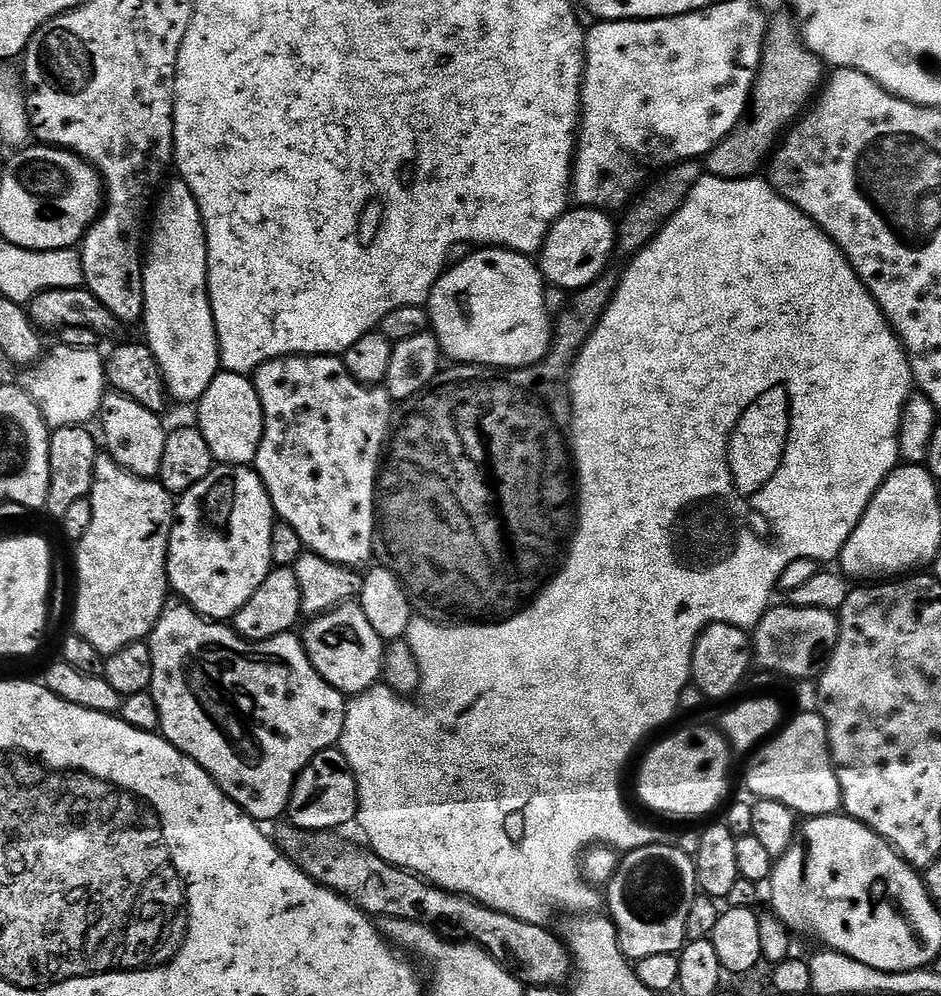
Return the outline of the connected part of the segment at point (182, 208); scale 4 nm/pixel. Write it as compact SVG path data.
M179 178L173 180L172 185L168 184L160 192L164 197L160 221L151 224L154 240L148 243L146 263L142 268L144 311L146 321L148 320L146 344L156 356L167 391L171 395L173 392L180 400L196 402L206 394L217 373L221 371L220 338L216 332L212 299L208 296L208 236L204 233L204 219L190 186Z

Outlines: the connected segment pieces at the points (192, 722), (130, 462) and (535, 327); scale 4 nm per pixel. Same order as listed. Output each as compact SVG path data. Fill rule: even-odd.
M183 602L173 603L165 608L163 616L156 624L150 637L152 650L152 661L154 662L154 678L150 689L150 697L156 703L156 712L160 715L162 735L169 740L179 752L184 753L198 766L202 766L208 775L216 781L216 785L223 790L224 794L235 802L242 811L248 813L253 820L265 822L264 820L276 820L280 815L289 811L292 802L292 792L296 788L296 782L301 772L312 763L312 760L320 752L327 752L333 746L339 745L340 737L344 734L344 724L348 718L349 701L345 693L339 692L326 678L318 674L313 666L312 659L304 649L304 641L299 635L285 634L275 636L273 640L245 640L235 627L224 622L213 622L200 615L199 612L189 608Z
M123 394L109 395L105 399L103 411L104 436L108 439L107 455L113 456L117 464L136 476L159 477L169 437L169 433L164 432L161 417L152 412L147 405L140 404L133 396Z
M484 246L481 247L479 250L480 252L476 252L473 254L473 256L468 256L465 258L464 261L461 262L460 265L455 268L455 266L449 267L447 271L445 271L444 275L440 277L440 283L438 285L439 291L444 291L444 317L441 318L440 320L440 332L439 335L442 337L443 343L446 345L446 352L448 355L448 352L450 355L453 356L454 359L460 360L456 362L463 362L465 365L468 366L487 366L489 368L503 368L505 370L519 370L522 368L530 368L536 365L539 365L539 360L543 358L544 355L547 354L547 352L550 352L550 349L553 347L554 344L554 316L552 320L552 316L550 313L548 313L548 292L549 289L546 287L546 277L543 272L540 270L540 265L537 263L535 259L531 255L518 252L518 251L513 251L511 248L502 248L499 246Z

